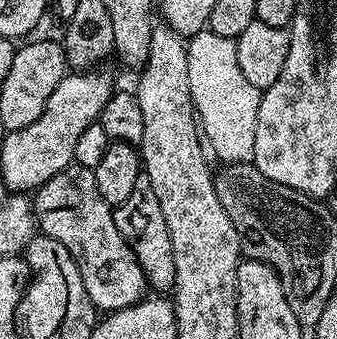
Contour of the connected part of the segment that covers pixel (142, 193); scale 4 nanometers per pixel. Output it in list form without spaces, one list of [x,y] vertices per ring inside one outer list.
[[[145,172],[136,180],[128,200],[124,200],[124,204],[113,207],[113,211],[116,228],[120,228],[120,236],[124,236],[128,248],[132,248],[146,277],[147,287],[154,292],[173,291],[176,280],[176,260],[172,257],[172,240],[168,236],[168,224],[164,224],[160,196],[156,196]]]

